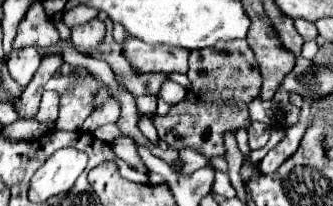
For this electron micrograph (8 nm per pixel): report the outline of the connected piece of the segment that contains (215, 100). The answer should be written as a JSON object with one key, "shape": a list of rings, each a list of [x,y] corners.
{"shape":[[[245,40],[221,42],[215,48],[193,50],[189,56],[187,78],[191,82],[187,96],[175,104],[169,114],[153,116],[157,136],[173,150],[193,148],[207,160],[225,156],[225,134],[235,134],[239,128],[251,128],[249,104],[259,98],[261,92],[261,72],[253,50]]]}

